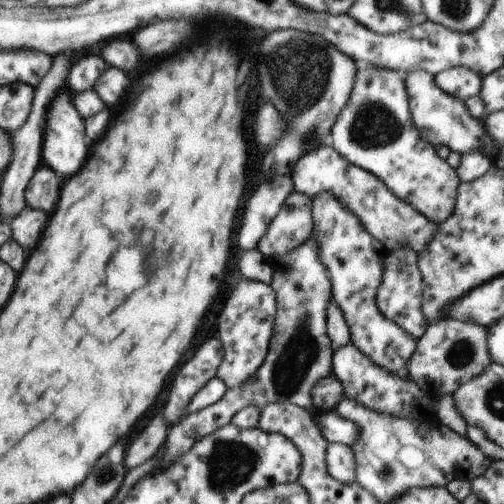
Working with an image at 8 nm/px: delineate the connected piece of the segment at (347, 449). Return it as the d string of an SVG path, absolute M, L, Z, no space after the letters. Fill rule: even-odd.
M330 443L326 449L326 464L330 476L342 482L352 484L356 480L356 458L351 446L342 443Z

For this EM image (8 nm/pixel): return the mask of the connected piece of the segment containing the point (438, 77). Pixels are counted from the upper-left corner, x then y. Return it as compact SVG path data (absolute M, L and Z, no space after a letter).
M466 66L450 67L435 75L436 84L452 96L465 101L479 94L483 77Z

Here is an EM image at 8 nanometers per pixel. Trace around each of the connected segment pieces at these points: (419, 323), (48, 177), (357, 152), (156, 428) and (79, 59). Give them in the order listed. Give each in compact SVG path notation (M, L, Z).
M400 248L390 251L384 260L382 284L378 287L375 298L378 310L392 322L396 322L408 336L418 340L428 327L422 314L424 285L418 268L418 254L410 248Z
M42 163L25 190L26 205L52 214L58 202L60 184L64 182L60 178L48 165Z
M368 66L366 70L358 70L354 80L354 90L348 104L338 114L332 126L329 143L348 162L367 170L377 176L398 198L411 204L418 212L436 224L442 224L454 214L456 195L461 180L452 166L436 154L436 147L420 136L409 109L408 93L405 87L405 73Z
M156 416L138 436L136 440L130 444L130 448L126 450L124 455L124 464L126 469L133 469L136 466L144 464L146 460L150 460L152 456L156 456L156 452L160 450L160 446L165 444L168 424L166 420L162 420L162 416Z
M78 54L68 70L67 88L74 93L93 88L96 78L106 70L102 57L96 54Z

